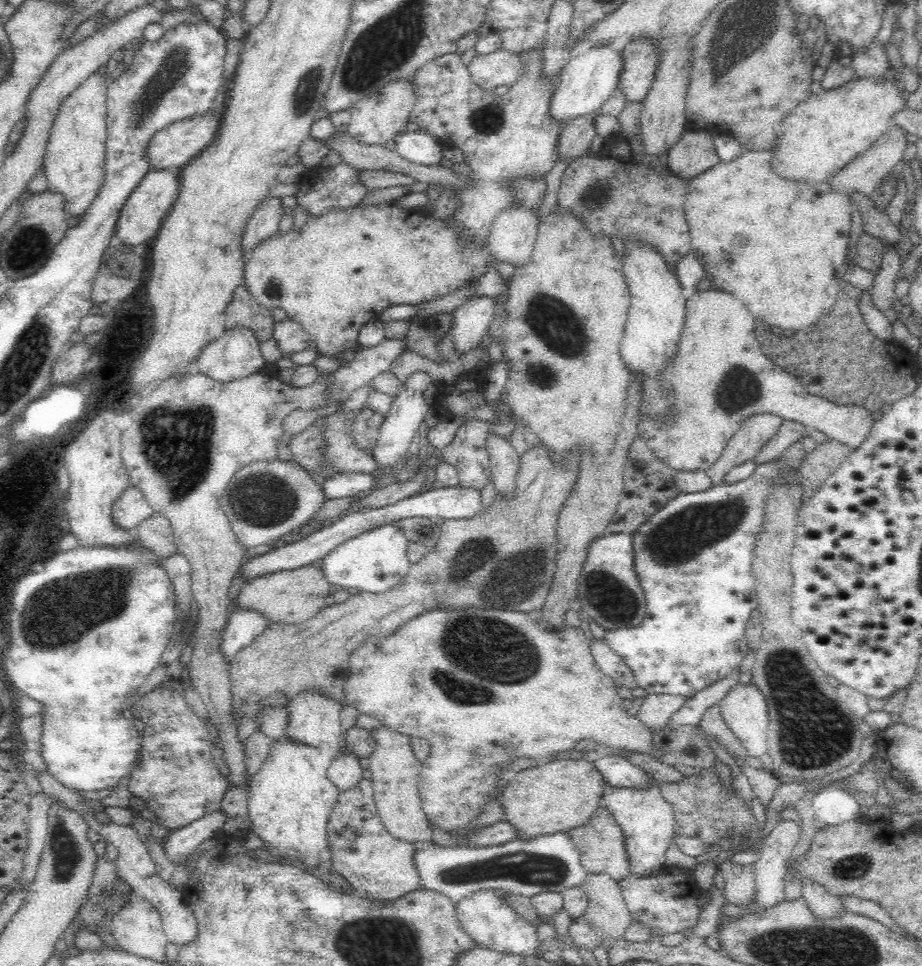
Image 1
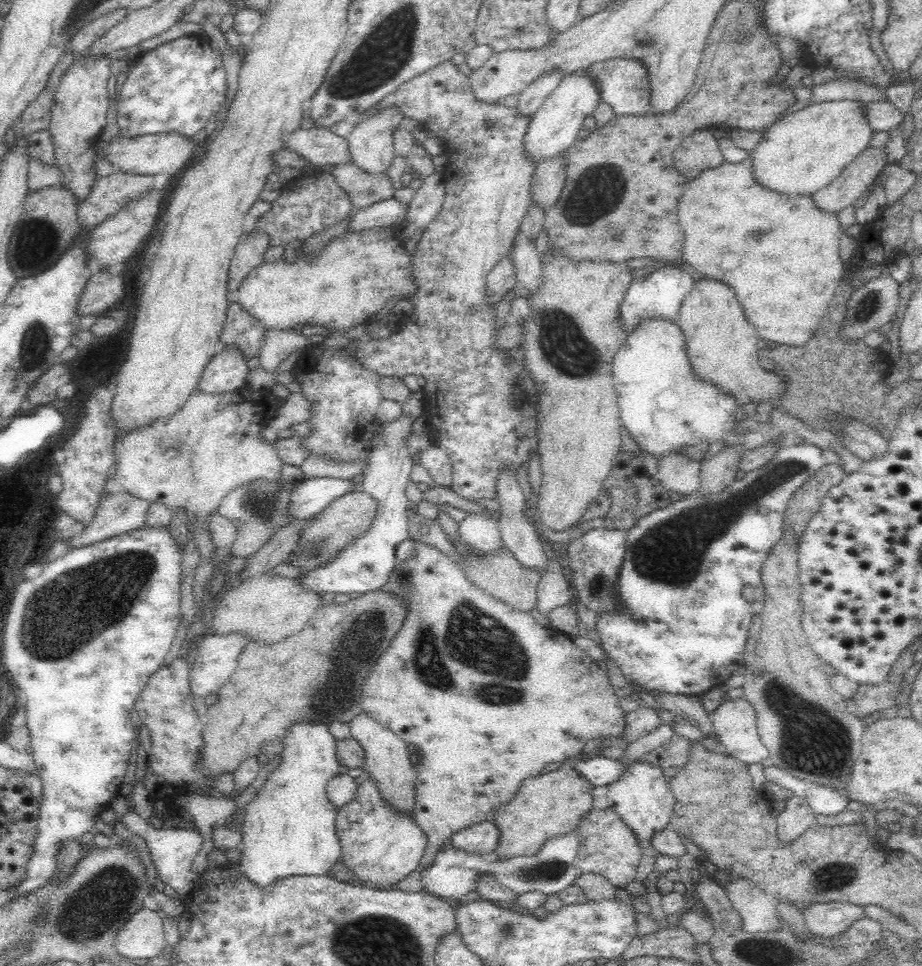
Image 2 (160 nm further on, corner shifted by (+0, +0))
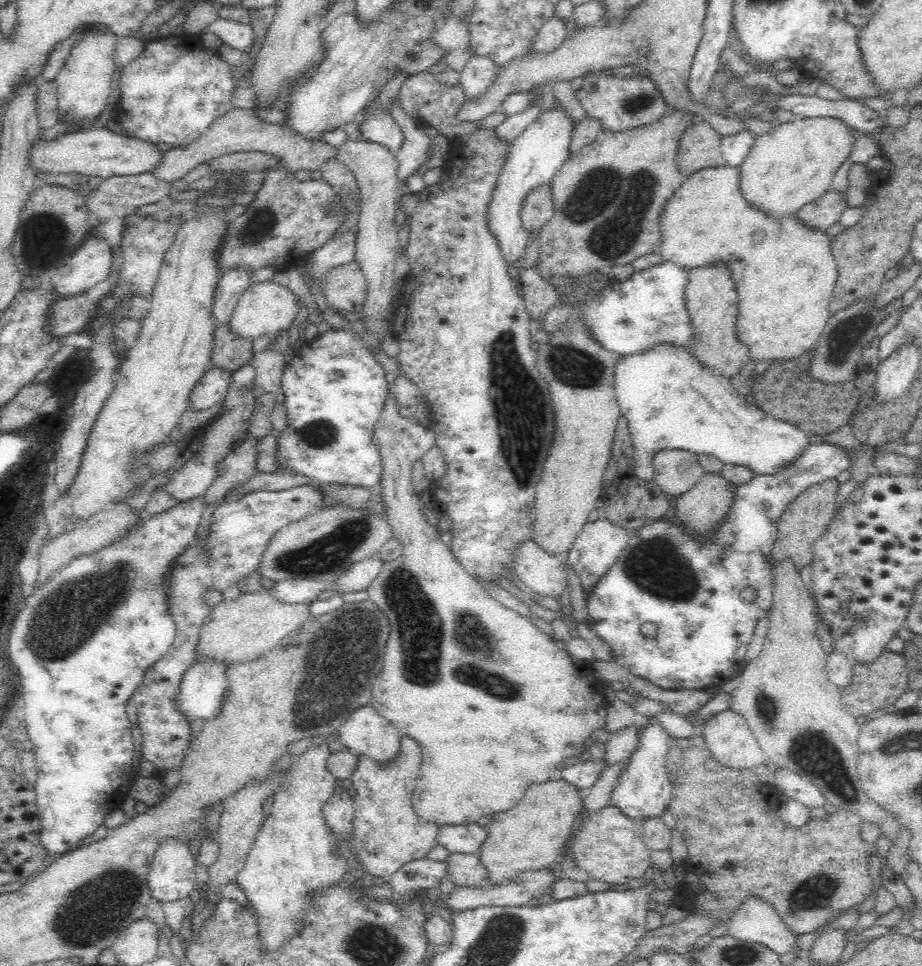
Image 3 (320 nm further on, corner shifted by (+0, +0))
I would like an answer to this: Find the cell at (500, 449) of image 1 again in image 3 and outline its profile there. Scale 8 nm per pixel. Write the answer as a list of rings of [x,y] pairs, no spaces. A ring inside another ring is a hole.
[[[531,538],[512,552],[512,571],[539,596],[560,598],[566,591],[566,571],[559,556],[552,556]]]

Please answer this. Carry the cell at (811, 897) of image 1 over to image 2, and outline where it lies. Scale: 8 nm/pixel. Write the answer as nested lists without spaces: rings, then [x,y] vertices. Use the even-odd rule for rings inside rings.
[[[836,901],[808,904],[801,912],[808,931],[821,938],[844,935],[856,920],[867,916],[863,906]]]

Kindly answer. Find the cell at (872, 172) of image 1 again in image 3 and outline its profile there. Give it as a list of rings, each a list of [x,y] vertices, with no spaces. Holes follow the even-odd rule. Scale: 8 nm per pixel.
[[[831,188],[817,200],[806,204],[795,213],[798,223],[818,231],[826,231],[839,222],[839,217],[848,208],[847,194],[840,194]]]

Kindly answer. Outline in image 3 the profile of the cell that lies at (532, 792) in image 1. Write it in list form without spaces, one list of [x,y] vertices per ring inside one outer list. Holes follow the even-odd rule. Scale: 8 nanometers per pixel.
[[[566,780],[547,781],[541,784],[532,784],[523,794],[522,798],[512,808],[504,812],[494,813],[493,819],[487,824],[487,837],[483,840],[478,853],[487,870],[487,880],[492,885],[502,885],[511,882],[516,874],[524,870],[540,870],[556,862],[560,848],[565,846],[571,834],[572,822],[583,808],[584,791],[576,789],[574,785]]]

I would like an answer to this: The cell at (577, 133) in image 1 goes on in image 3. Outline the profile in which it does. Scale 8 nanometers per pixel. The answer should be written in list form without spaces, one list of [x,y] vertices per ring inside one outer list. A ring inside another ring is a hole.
[[[549,183],[536,188],[531,194],[526,196],[520,218],[523,221],[527,234],[533,231],[541,231],[554,215],[554,202],[551,190],[552,186]]]

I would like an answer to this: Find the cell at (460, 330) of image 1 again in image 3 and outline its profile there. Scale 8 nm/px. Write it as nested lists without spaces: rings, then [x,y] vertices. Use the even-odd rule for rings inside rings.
[[[556,103],[549,111],[540,113],[509,146],[506,164],[500,170],[498,186],[490,198],[486,214],[488,231],[496,237],[507,266],[514,266],[527,246],[528,234],[520,218],[526,196],[536,188],[551,183],[554,176],[563,168],[569,156],[571,134],[575,126],[576,122],[564,112],[563,106]]]

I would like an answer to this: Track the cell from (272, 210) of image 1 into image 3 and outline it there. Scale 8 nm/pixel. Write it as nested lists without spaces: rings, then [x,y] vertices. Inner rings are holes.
[[[243,266],[230,268],[221,274],[214,294],[214,306],[212,306],[216,326],[229,324],[240,296],[251,284],[251,274],[252,270],[247,270]]]

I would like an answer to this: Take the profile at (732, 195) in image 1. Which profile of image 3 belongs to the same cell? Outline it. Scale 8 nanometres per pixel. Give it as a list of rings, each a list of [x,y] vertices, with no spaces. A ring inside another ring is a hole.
[[[730,165],[704,168],[687,177],[684,184],[666,202],[666,206],[664,206],[662,213],[660,213],[659,221],[660,229],[662,229],[662,244],[660,244],[657,252],[662,256],[663,260],[685,267],[687,270],[724,263],[732,271],[732,279],[734,279],[738,293],[737,308],[739,311],[739,317],[735,324],[735,335],[740,342],[743,342],[747,346],[750,360],[759,362],[762,367],[772,360],[778,360],[778,358],[785,358],[785,360],[796,358],[796,356],[800,356],[802,352],[808,352],[810,348],[813,348],[817,344],[818,338],[824,332],[828,317],[831,315],[829,313],[829,304],[832,293],[835,290],[837,276],[839,275],[836,269],[837,264],[830,248],[832,238],[830,239],[826,235],[826,231],[810,229],[810,227],[802,225],[802,223],[798,223],[795,214],[786,214],[782,218],[772,218],[769,214],[762,213],[756,207],[748,205],[746,199],[742,197],[742,191],[740,191],[740,169]]]

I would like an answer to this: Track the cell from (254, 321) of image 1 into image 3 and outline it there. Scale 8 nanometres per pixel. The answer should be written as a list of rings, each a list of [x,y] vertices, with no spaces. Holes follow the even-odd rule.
[[[229,324],[216,326],[210,367],[219,366],[224,370],[235,371],[244,364],[250,363],[254,356],[252,341],[234,334]]]

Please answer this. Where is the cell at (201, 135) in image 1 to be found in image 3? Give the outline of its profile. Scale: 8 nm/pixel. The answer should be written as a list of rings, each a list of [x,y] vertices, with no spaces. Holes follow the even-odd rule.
[[[90,126],[57,136],[49,141],[34,141],[29,150],[30,166],[35,173],[44,171],[50,175],[78,173],[88,177],[134,176],[156,168],[162,162],[163,152],[154,142],[126,137],[106,127]]]

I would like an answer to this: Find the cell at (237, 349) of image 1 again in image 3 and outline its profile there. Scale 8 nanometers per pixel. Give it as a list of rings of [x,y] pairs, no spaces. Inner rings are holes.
[[[219,366],[209,367],[209,370],[197,381],[188,397],[191,402],[189,408],[198,412],[198,410],[206,410],[222,402],[231,383],[232,373],[233,371],[224,370]]]

